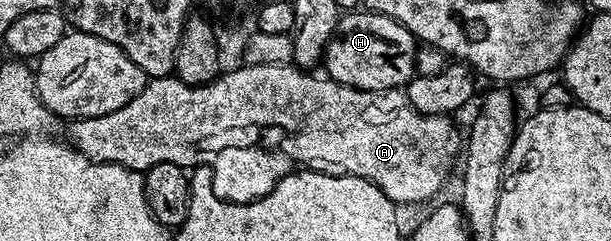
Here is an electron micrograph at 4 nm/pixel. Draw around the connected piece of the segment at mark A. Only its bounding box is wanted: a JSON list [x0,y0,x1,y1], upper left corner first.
[67,64,463,204]

